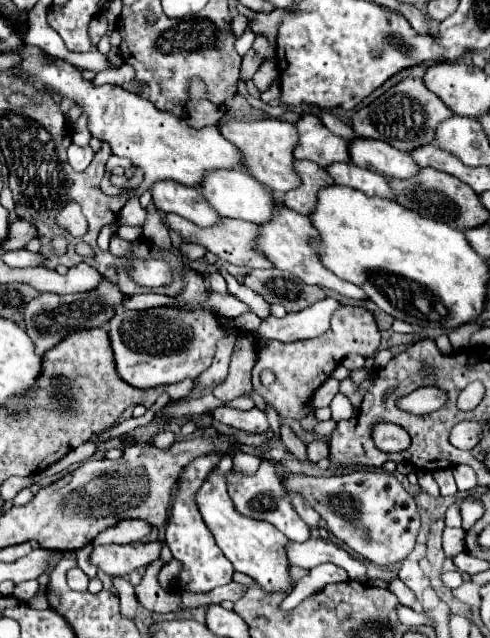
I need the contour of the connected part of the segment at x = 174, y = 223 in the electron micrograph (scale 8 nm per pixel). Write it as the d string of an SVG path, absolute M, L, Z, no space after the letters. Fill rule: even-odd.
M165 214L165 224L175 230L185 242L195 242L205 246L209 252L213 252L217 258L237 264L237 266L249 266L249 268L271 268L269 260L265 260L261 254L257 254L253 250L255 244L255 236L257 236L257 226L251 222L243 222L243 220L233 220L233 218L223 218L223 222L219 222L219 226L209 226L209 228L201 228L195 226L193 222L187 222L187 218L175 216L175 214Z

